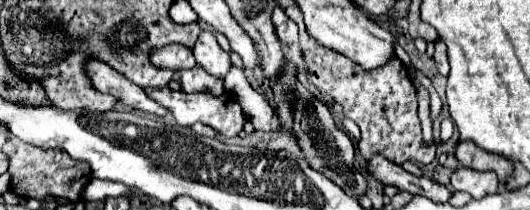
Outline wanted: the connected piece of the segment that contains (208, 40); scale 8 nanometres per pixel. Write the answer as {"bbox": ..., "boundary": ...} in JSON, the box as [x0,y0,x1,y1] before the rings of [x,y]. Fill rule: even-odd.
{"bbox":[193,31,231,77],"boundary":[[[201,31],[197,37],[197,43],[193,47],[193,55],[197,59],[197,65],[201,65],[207,73],[215,77],[225,77],[227,71],[231,69],[231,59],[229,53],[225,53],[215,35],[211,31]]]}

